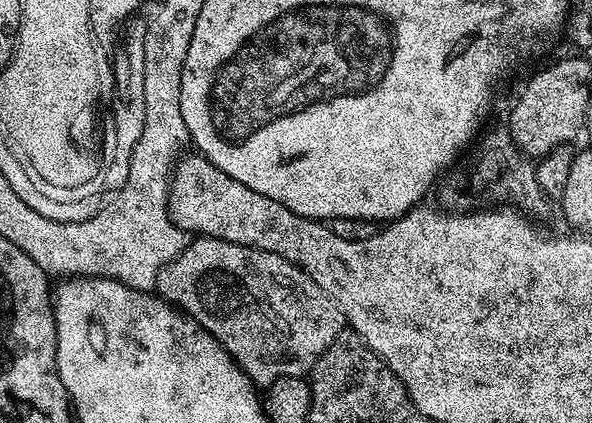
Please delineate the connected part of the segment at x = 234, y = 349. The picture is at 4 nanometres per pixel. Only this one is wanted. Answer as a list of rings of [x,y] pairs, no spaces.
[[[199,236],[198,238],[192,239],[187,247],[183,249],[180,256],[170,260],[170,262],[159,271],[159,277],[155,283],[154,291],[162,296],[168,304],[178,308],[180,312],[190,316],[192,320],[196,320],[206,332],[213,334],[213,338],[217,338],[219,345],[235,359],[235,363],[241,366],[243,373],[246,374],[256,386],[263,390],[266,390],[273,382],[277,382],[277,378],[285,378],[286,376],[306,377],[311,369],[315,367],[315,363],[323,357],[324,350],[330,346],[333,338],[337,338],[337,334],[344,331],[345,328],[343,312],[333,302],[333,298],[329,298],[329,294],[325,294],[325,290],[321,290],[321,286],[317,286],[317,282],[315,282],[313,278],[309,278],[309,274],[301,271],[296,264],[272,252],[257,250],[249,246],[241,246],[233,242],[225,242],[212,236]]]

